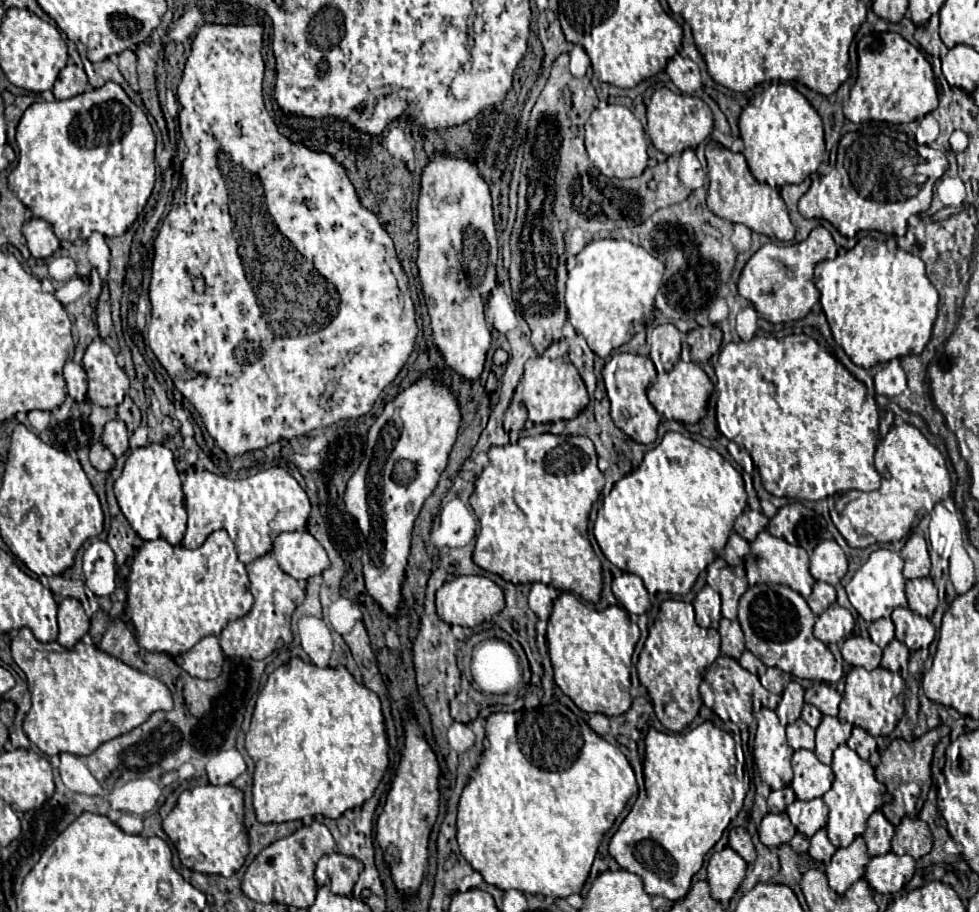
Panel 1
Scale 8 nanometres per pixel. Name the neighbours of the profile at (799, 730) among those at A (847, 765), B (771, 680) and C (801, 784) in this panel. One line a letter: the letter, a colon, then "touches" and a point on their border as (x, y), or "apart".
A: apart
B: apart
C: touches (805, 749)

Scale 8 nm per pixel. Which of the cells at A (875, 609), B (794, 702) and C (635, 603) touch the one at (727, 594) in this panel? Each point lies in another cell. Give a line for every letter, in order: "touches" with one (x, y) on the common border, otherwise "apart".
A: apart
B: apart
C: apart

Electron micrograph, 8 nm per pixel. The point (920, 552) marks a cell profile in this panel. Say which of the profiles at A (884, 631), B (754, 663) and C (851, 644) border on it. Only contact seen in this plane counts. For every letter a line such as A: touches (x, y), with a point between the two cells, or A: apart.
A: apart
B: apart
C: apart

